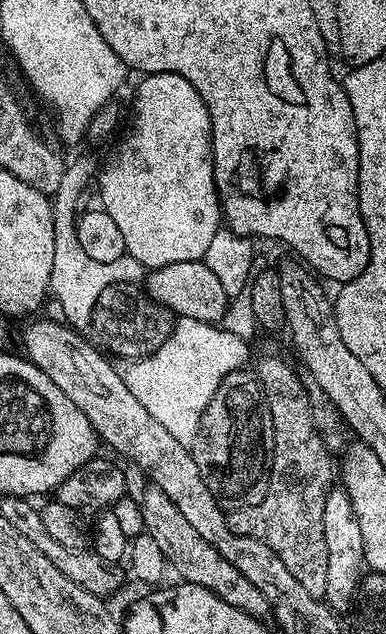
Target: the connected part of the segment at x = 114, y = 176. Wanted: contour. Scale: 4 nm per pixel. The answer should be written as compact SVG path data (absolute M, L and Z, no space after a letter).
M149 73L144 81L136 89L136 110L132 113L133 129L124 137L124 142L116 149L116 154L104 165L104 174L100 177L100 201L102 208L114 219L120 231L122 231L125 243L125 254L138 263L142 263L145 270L151 271L158 267L166 267L170 263L186 263L187 261L199 261L206 255L206 247L210 247L210 239L214 239L216 233L222 229L222 202L216 194L216 180L214 179L214 163L212 162L212 124L210 115L206 111L206 103L202 103L202 95L190 87L182 75L173 73Z

